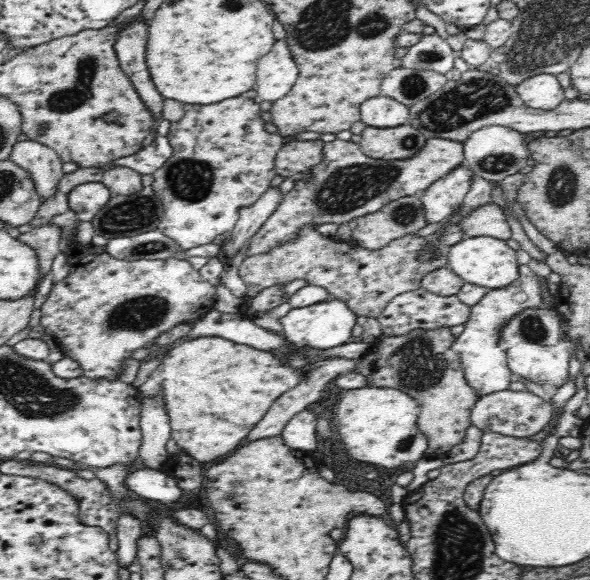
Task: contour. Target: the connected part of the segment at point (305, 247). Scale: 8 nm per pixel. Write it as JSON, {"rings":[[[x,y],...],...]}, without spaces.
{"rings":[[[304,224],[299,232],[289,240],[280,242],[267,252],[249,255],[239,267],[239,276],[247,289],[247,298],[256,297],[260,291],[268,287],[286,287],[292,281],[306,281],[308,285],[324,288],[331,297],[346,300],[350,308],[358,315],[377,318],[384,308],[401,293],[408,293],[421,288],[424,275],[440,268],[446,268],[449,247],[438,248],[431,256],[424,256],[428,249],[428,237],[416,233],[409,233],[392,240],[386,247],[380,249],[366,249],[352,240],[342,240],[328,237],[318,230],[318,224]]]}

